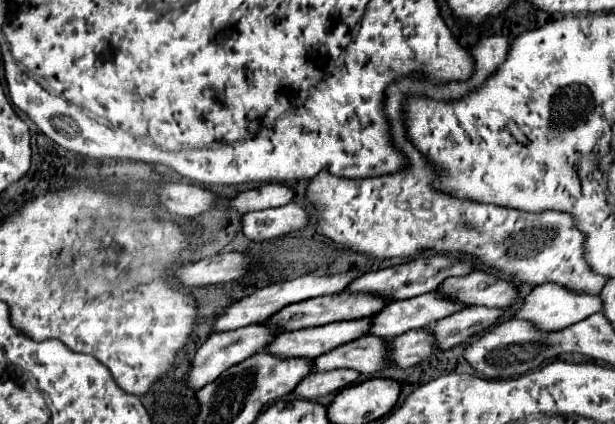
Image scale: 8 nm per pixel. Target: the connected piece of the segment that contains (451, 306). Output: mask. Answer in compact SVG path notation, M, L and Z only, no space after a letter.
M420 294L406 300L388 302L384 310L370 316L370 336L378 338L394 338L408 330L420 330L430 326L432 322L444 318L446 314L454 314L464 306L456 306L456 302L444 302L436 298L436 294Z

